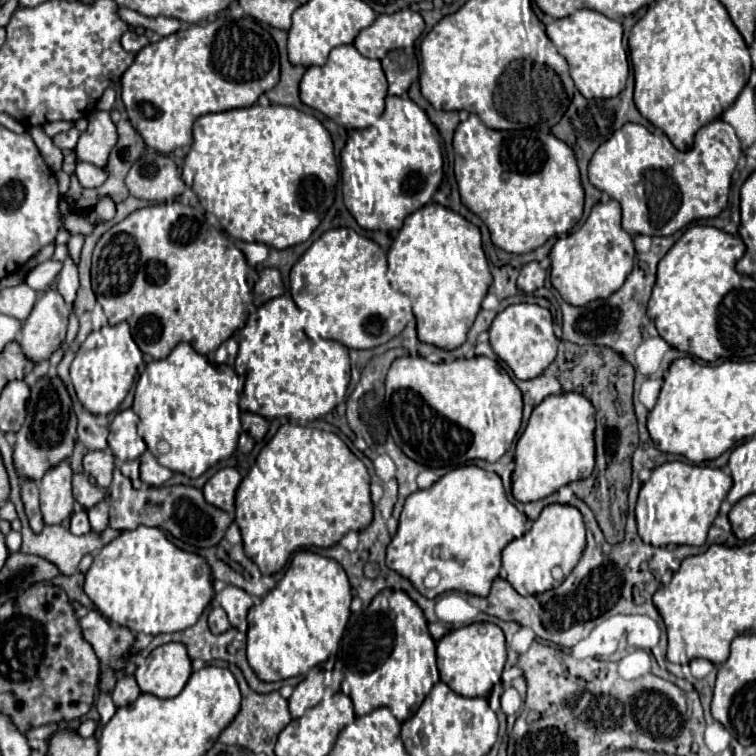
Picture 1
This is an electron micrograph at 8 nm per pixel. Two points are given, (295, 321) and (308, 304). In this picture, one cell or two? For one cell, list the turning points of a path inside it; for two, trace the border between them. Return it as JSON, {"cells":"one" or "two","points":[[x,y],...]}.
{"cells":"two","points":[[288,299],[293,299],[294,303],[298,305],[298,309],[304,313],[304,317],[306,317],[306,327],[304,329],[310,335]]}

